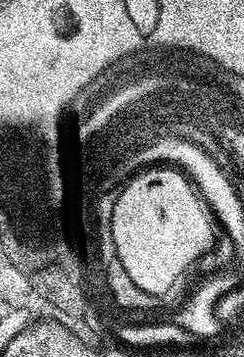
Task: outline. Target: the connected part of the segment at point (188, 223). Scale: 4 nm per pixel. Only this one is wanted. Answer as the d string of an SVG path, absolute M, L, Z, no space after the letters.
M155 165L145 168L140 177L126 183L126 196L119 203L116 233L120 253L126 258L126 267L131 278L145 291L162 291L161 287L171 287L174 275L180 275L182 267L194 259L194 255L214 237L210 222L210 208L203 209L195 205L197 193L193 191L193 183L185 172L173 165Z

